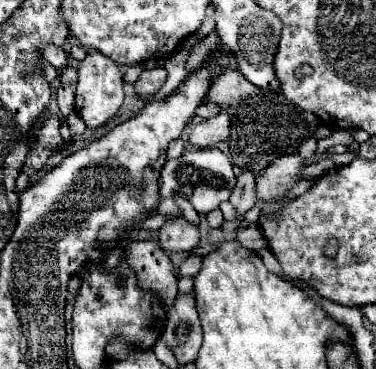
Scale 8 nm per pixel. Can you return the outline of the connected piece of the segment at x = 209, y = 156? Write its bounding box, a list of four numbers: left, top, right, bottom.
[160,148,236,214]

